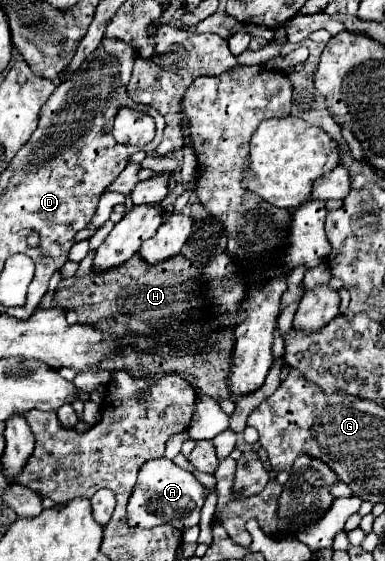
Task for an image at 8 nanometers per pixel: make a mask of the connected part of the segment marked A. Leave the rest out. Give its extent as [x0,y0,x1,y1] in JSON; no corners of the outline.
[127,459,205,529]

